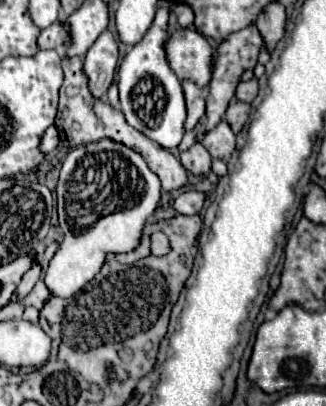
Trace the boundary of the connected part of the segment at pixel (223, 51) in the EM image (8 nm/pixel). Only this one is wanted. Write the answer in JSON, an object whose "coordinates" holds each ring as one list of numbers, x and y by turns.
{"coordinates":[[250,25,246,29,240,29,240,31,232,33,226,41,222,41,218,45,216,55,214,55,214,71,212,71,212,81,210,81,210,95,206,99,206,113,200,119,200,123,182,137,182,141,178,145,178,151,186,151,188,147,192,147,192,143,202,141,202,135,208,133,212,127,216,127,216,123,222,121,222,117,224,117,224,113,228,109,228,103,234,97,234,91,236,91,236,85,240,81,242,71,254,69,260,49,262,49,262,37,260,37,256,25]]}

